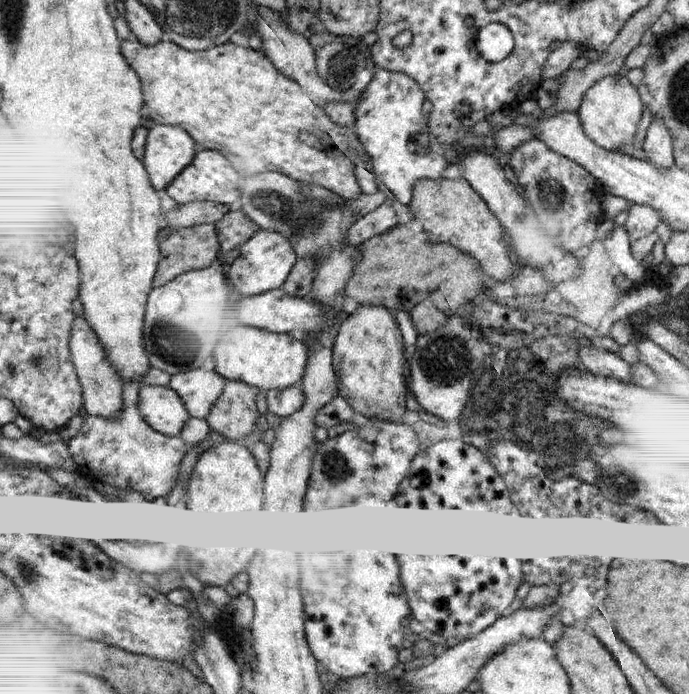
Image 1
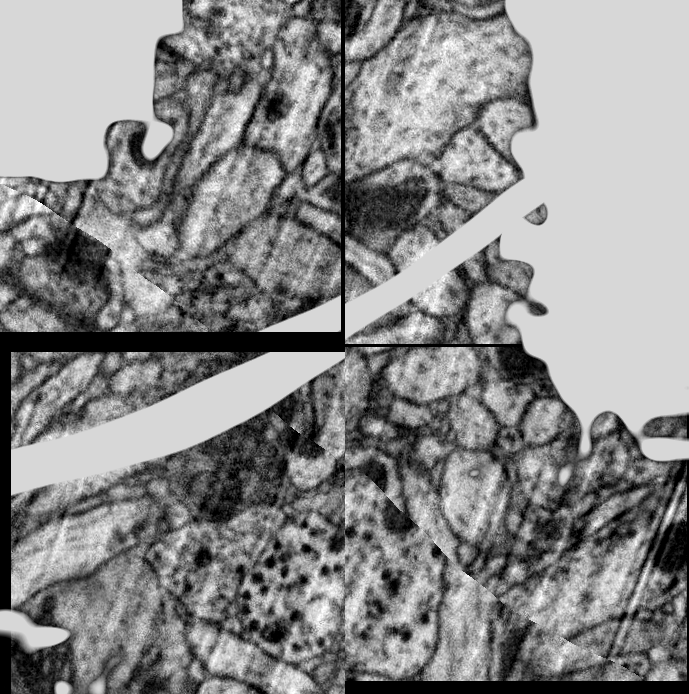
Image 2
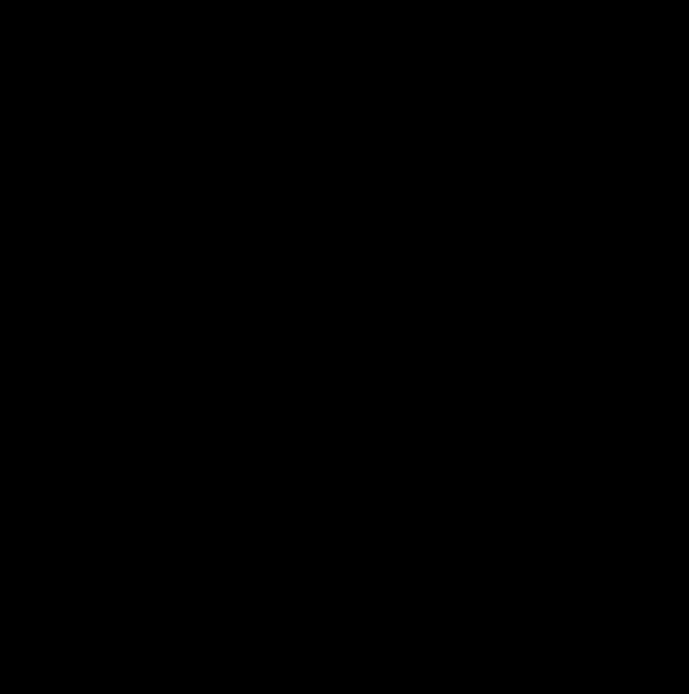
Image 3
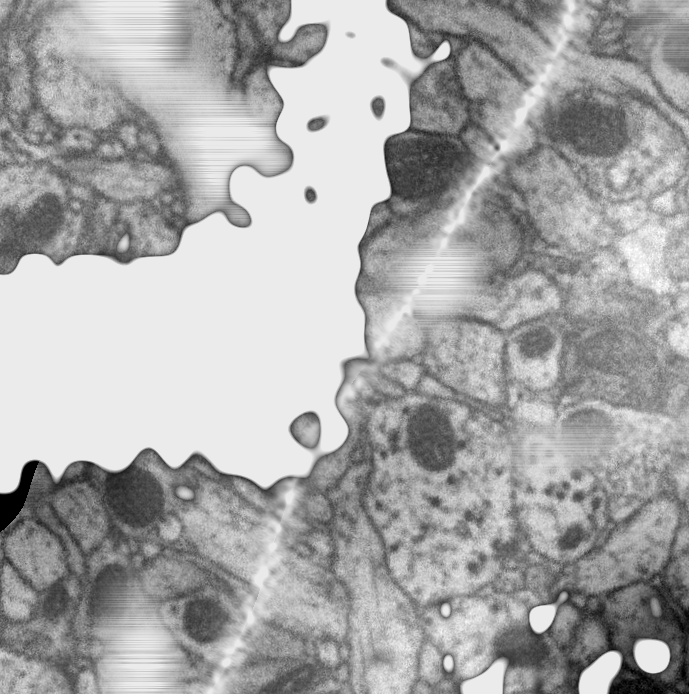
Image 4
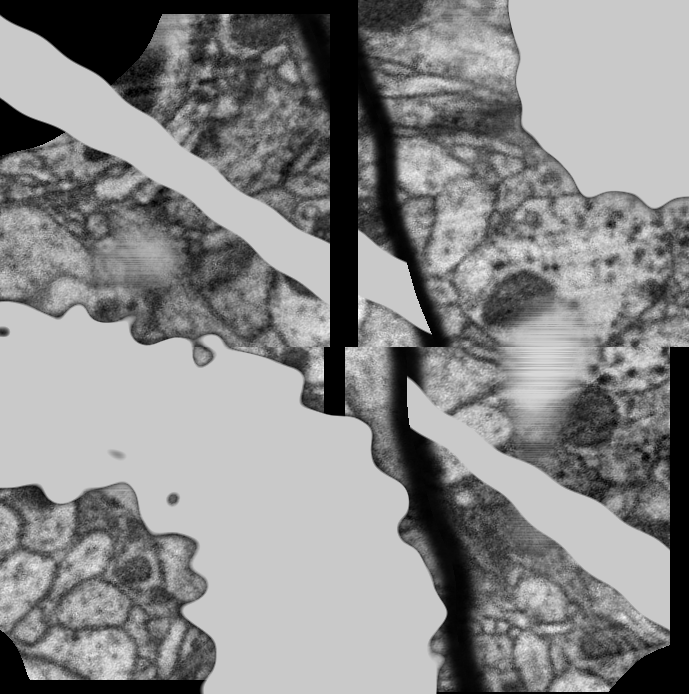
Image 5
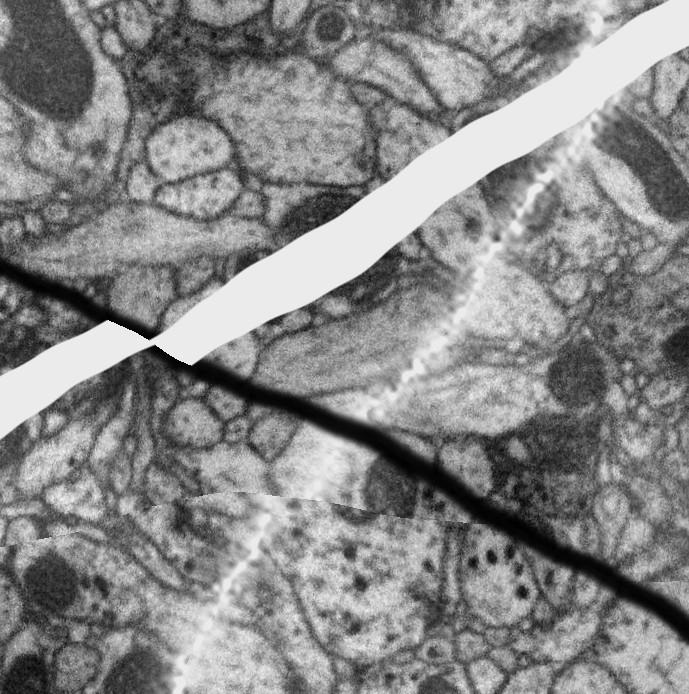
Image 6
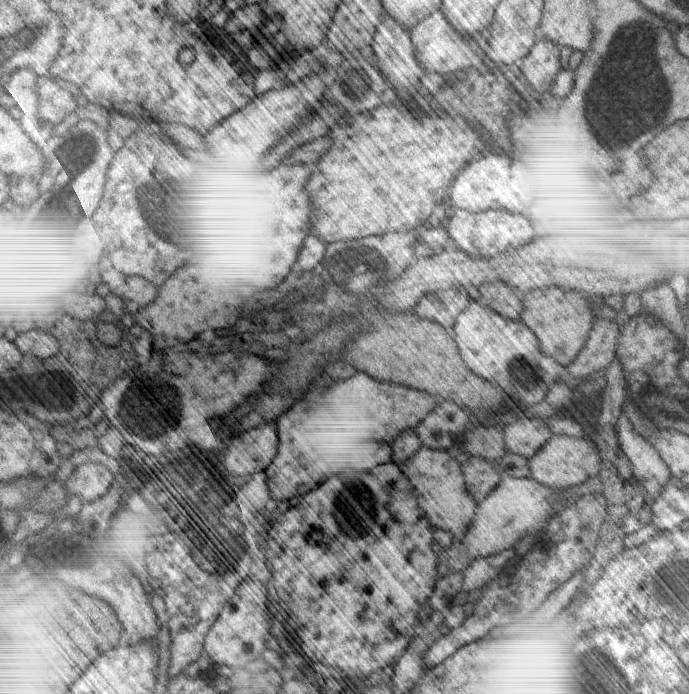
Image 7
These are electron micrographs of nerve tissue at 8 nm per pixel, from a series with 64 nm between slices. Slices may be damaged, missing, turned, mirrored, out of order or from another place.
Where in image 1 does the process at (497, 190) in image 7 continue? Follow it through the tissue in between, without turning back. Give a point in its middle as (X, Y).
(169, 149)

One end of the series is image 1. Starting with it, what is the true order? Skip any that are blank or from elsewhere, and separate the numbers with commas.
1, 2, 4, 5, 6, 7

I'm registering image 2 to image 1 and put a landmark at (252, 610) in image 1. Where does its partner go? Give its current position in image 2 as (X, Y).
(487, 614)

